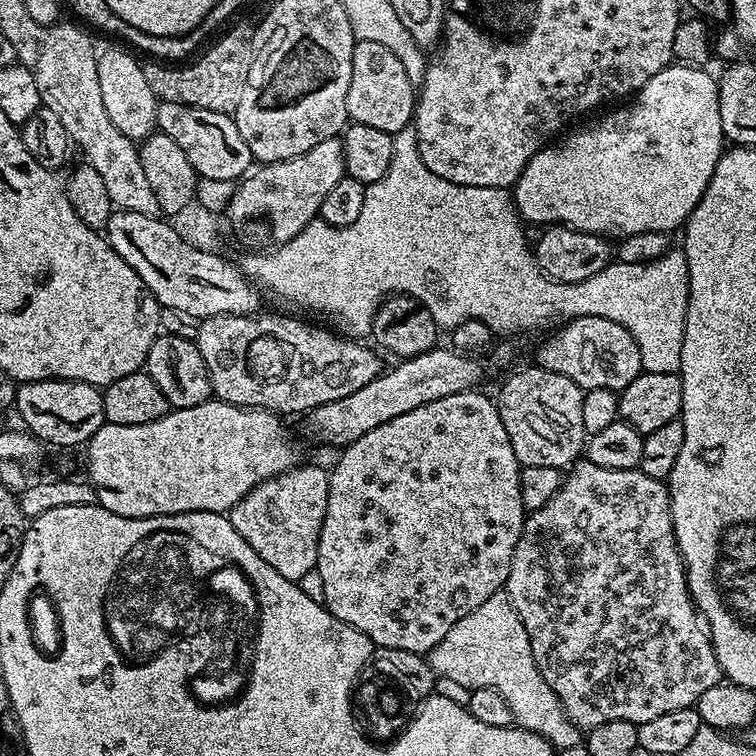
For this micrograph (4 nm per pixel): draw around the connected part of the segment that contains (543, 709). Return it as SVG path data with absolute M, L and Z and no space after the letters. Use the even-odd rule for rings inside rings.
M507 591L490 594L490 598L486 598L478 610L470 610L470 614L454 622L446 638L442 638L442 642L427 653L426 659L441 681L449 680L463 690L498 690L498 694L502 694L510 706L513 721L527 732L536 732L544 737L553 749L581 743L581 729L570 722L562 710L558 694L546 686L546 678L542 678L534 662L526 626L522 626L522 618L518 618L518 610L514 610Z

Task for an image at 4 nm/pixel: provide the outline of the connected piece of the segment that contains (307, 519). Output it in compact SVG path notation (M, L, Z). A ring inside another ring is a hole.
M304 464L290 468L280 476L272 476L266 482L254 486L246 493L231 512L228 521L270 562L282 578L299 580L306 571L315 569L318 558L318 538L322 522L326 518L326 502L330 494L329 469L316 464Z

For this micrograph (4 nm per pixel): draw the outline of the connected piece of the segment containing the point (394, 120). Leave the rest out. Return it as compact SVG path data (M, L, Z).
M357 40L352 55L350 90L346 94L348 119L353 124L374 126L374 130L401 132L413 121L418 99L417 89L406 75L406 66L398 62L398 54L382 42Z

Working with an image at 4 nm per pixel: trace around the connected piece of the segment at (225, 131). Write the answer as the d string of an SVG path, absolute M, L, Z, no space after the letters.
M160 100L156 105L156 128L166 133L186 154L200 180L239 181L253 167L250 146L238 134L235 119L229 113L202 110L182 102Z

